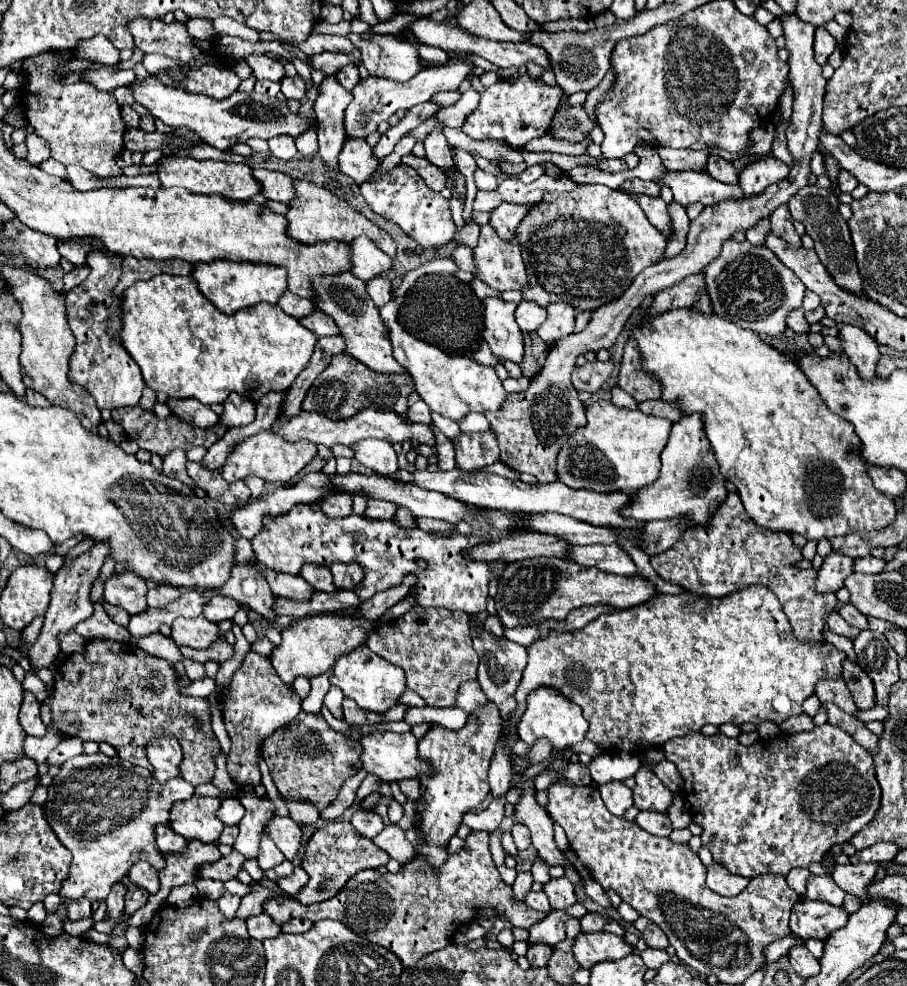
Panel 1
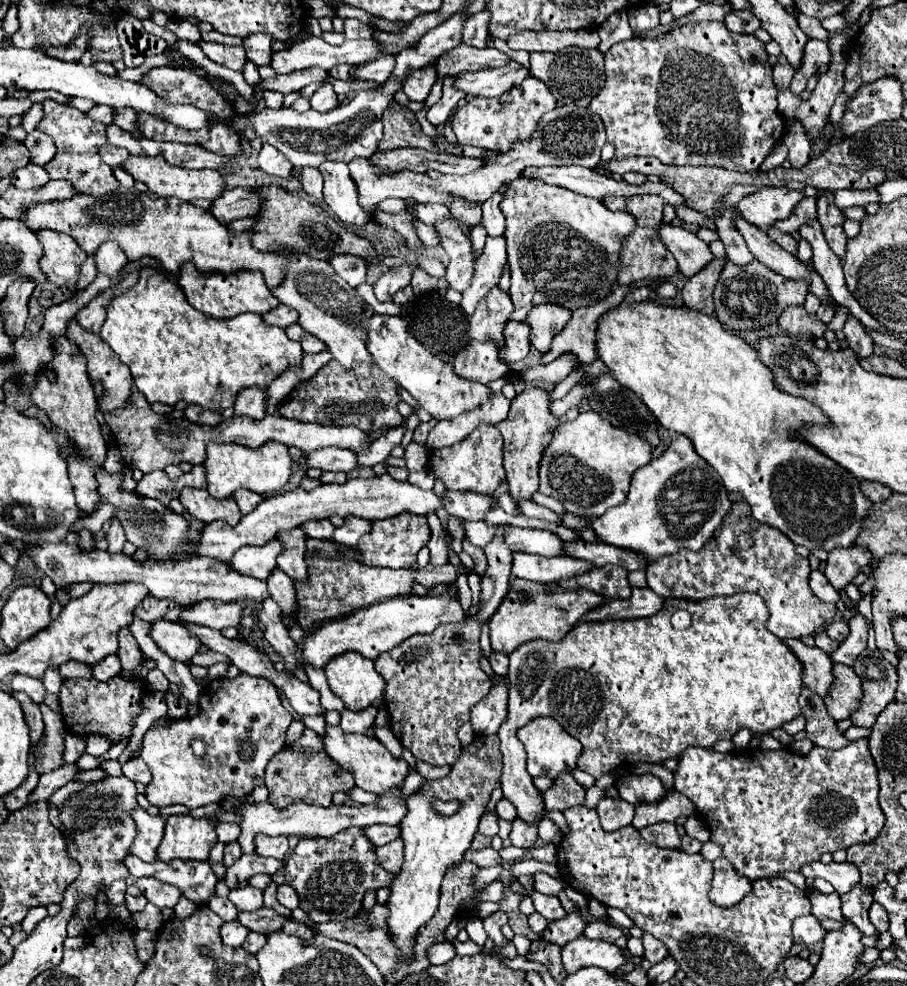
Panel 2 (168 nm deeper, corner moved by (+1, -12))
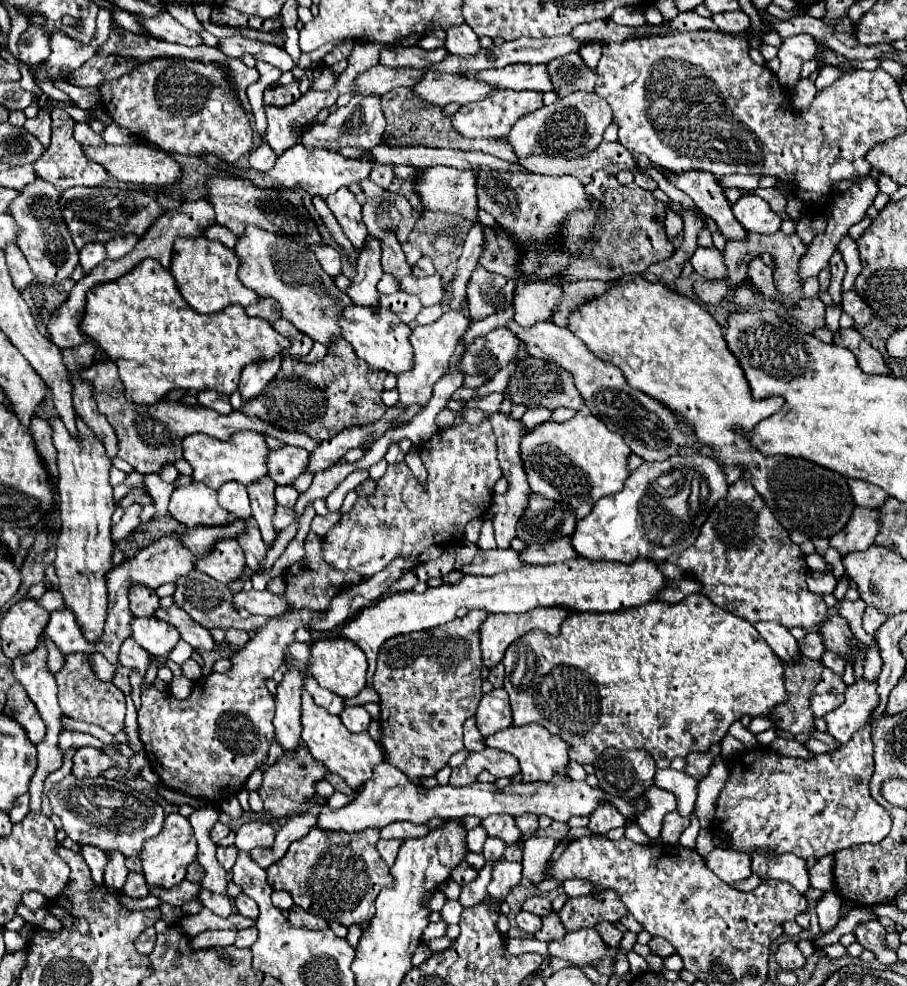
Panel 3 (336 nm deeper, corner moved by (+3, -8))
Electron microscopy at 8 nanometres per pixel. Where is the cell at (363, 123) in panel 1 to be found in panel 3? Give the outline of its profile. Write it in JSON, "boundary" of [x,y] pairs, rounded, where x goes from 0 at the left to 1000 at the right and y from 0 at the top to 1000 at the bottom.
{"boundary":[[[567,66],[567,68],[553,68],[549,72],[531,72],[531,76],[525,76],[527,80],[536,84],[545,84],[549,90],[589,90],[589,92],[609,92],[606,74],[602,66]]]}

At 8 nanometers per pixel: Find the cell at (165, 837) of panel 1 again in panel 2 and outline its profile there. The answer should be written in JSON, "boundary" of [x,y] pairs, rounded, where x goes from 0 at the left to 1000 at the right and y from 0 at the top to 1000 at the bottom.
{"boundary":[[[150,820],[148,831],[154,839],[154,847],[150,849],[150,857],[146,857],[146,867],[159,873],[172,873],[172,861],[181,847],[181,833],[176,829],[163,827],[159,820]]]}

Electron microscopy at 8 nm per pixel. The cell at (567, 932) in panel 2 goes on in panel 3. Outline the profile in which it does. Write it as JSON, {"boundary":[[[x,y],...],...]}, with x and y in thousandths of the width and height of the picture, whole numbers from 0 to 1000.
{"boundary":[[[659,904],[659,906],[668,906],[668,912],[657,908],[644,908],[624,914],[624,918],[617,922],[617,932],[624,944],[633,944],[644,938],[657,938],[662,934],[684,936],[684,932],[692,926],[684,908],[679,904]]]}

